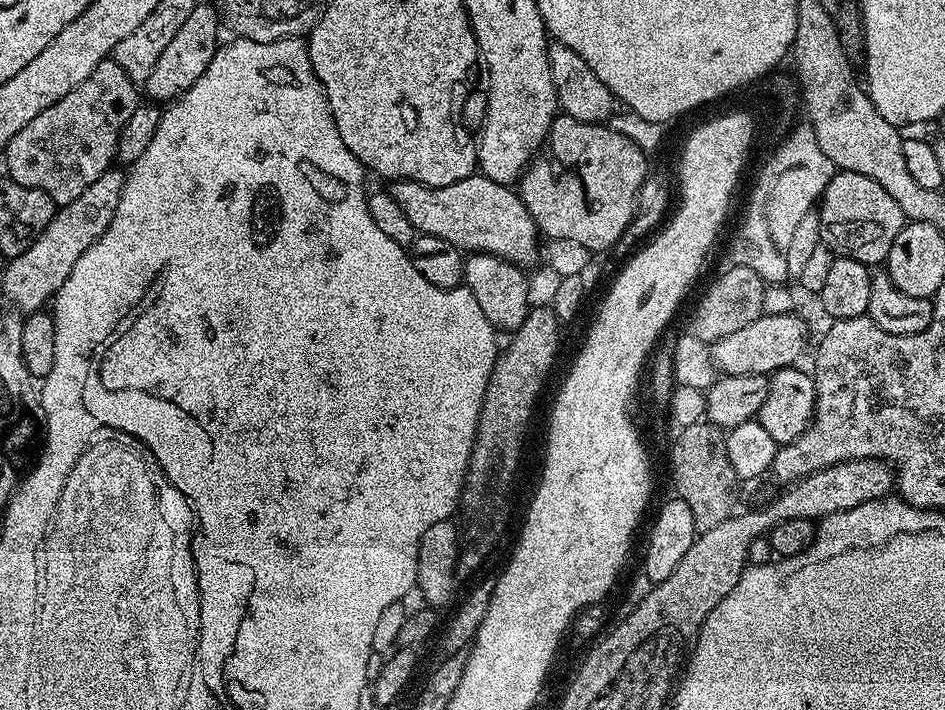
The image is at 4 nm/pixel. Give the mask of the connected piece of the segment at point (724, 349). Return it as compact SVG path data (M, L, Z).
M791 312L762 315L750 326L711 341L710 351L717 369L725 376L768 376L779 368L791 368L808 344L808 328Z

